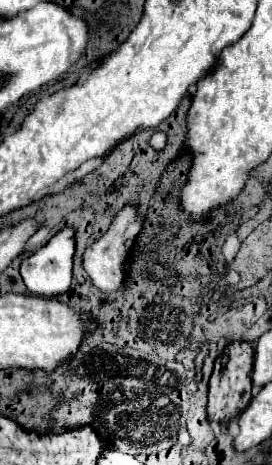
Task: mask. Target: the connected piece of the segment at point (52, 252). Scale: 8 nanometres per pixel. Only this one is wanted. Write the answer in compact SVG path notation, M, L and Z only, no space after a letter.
M62 229L42 249L32 253L20 265L20 275L28 293L36 297L58 297L72 283L74 229Z

